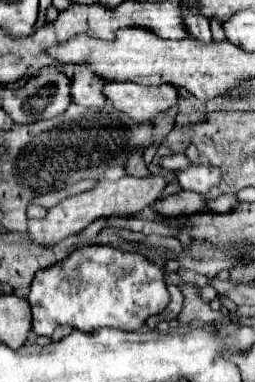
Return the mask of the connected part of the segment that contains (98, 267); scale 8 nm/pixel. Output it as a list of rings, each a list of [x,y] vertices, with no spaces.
[[[91,245],[79,247],[63,261],[41,269],[31,283],[27,301],[33,311],[31,329],[37,335],[49,337],[57,325],[71,325],[85,333],[101,327],[139,331],[147,317],[161,313],[169,305],[169,291],[165,271],[145,255],[119,251],[111,245]]]

